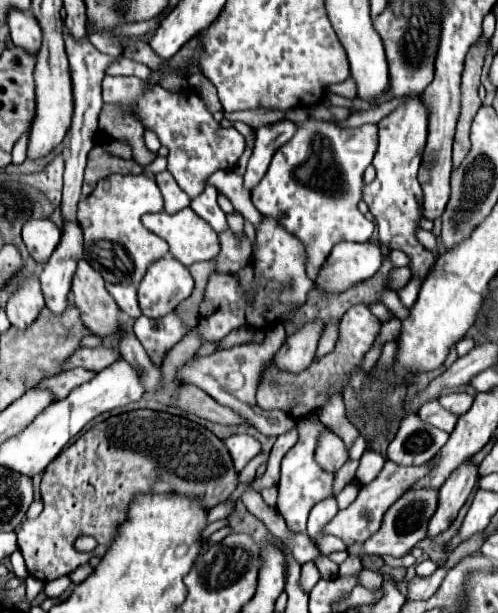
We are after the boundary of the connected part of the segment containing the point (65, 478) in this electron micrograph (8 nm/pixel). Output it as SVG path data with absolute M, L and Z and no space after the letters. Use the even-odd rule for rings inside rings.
M138 409L110 417L90 431L86 431L74 445L66 447L48 467L40 483L44 509L36 519L26 519L18 529L18 549L24 555L28 573L40 581L52 581L62 575L70 575L76 567L88 563L90 557L102 557L104 547L110 545L120 523L126 521L128 503L136 493L182 493L198 497L208 503L208 509L226 501L238 487L238 471L226 445L206 427L170 413ZM78 535L90 535L98 541L92 553L78 553L74 539Z

